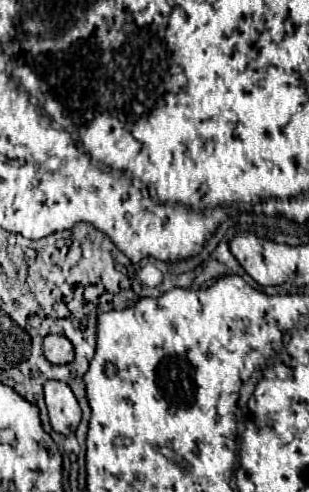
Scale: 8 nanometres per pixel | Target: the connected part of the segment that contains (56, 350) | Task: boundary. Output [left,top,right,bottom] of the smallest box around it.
[44,334,74,364]

